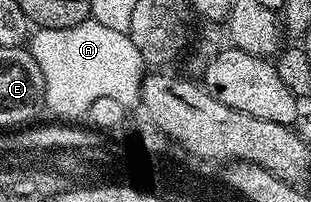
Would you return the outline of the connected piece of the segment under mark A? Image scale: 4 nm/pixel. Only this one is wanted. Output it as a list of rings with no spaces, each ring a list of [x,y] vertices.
[[[92,18],[75,27],[39,28],[35,33],[29,40],[28,50],[42,70],[45,108],[58,116],[55,118],[76,121],[76,118],[83,118],[88,113],[95,100],[104,98],[117,100],[125,111],[141,108],[140,89],[146,76],[146,66],[141,52],[127,33],[111,30]]]

